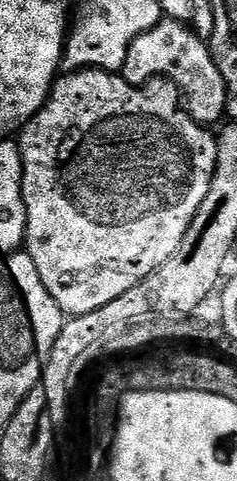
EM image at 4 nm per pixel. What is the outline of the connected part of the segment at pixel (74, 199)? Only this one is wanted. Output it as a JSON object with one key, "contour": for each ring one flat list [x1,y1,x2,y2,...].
{"contour":[[73,70,56,78,47,103,35,118,28,120,17,141,23,157,23,199,27,209,25,253,36,264,42,283,49,288,49,296,57,300,64,315,88,314,97,312,97,308,105,308,109,300,117,300,121,292,129,292,129,288,161,268,161,264,181,248,181,240,185,240,185,232,189,232,189,224,193,224,193,216,197,216,197,208,201,208,217,168,219,144,216,135,207,130,210,129,204,123,187,112,178,86,166,78,155,78,144,87,134,86,124,80,122,73,110,70]]}

